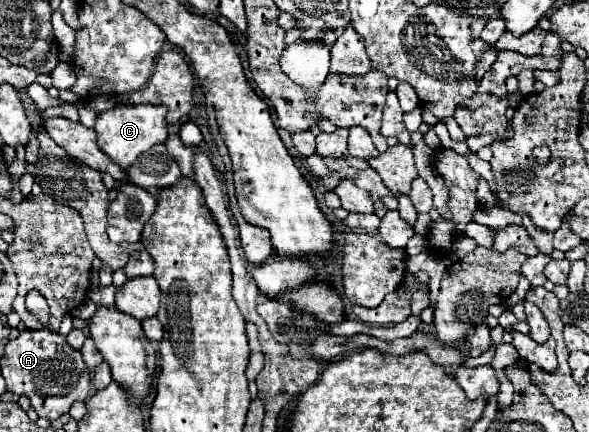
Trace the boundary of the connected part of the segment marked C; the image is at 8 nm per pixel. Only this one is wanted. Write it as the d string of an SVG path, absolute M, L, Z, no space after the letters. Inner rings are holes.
M123 104L105 110L97 116L97 122L93 126L97 132L97 144L111 160L115 160L119 166L127 170L137 160L137 156L147 152L151 146L167 140L169 132L167 132L165 114L167 114L165 106L153 106L153 104L139 104L139 106Z

